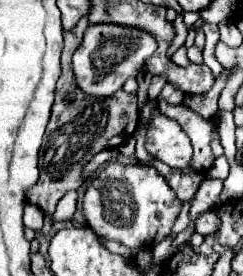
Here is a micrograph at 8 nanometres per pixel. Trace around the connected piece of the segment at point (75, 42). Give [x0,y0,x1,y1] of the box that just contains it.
[25,16,139,234]

